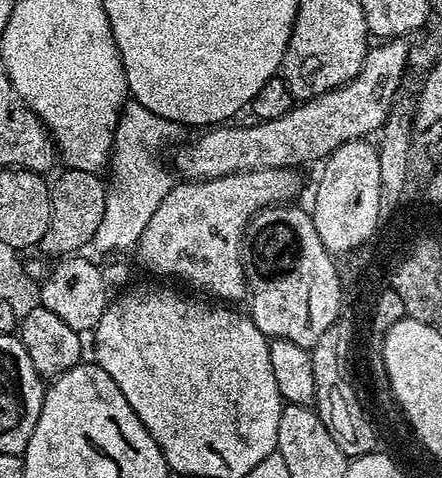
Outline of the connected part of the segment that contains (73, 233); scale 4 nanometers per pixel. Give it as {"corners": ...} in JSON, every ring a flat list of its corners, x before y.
{"corners":[[65,168,62,176,52,181,49,197,51,198,51,222,47,226,47,234,43,234,39,248,45,251,46,257,64,258,70,254,77,254,82,251,84,244,93,244,95,230,99,230,99,222,103,222,103,210,105,209,105,194,107,184,98,173,80,172,74,168]]}

